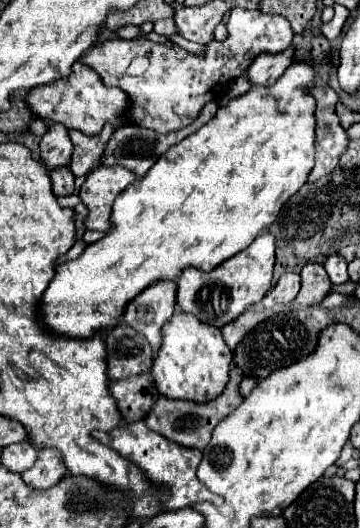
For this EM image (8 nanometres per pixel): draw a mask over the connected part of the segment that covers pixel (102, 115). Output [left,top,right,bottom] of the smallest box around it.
[25,61,129,135]

